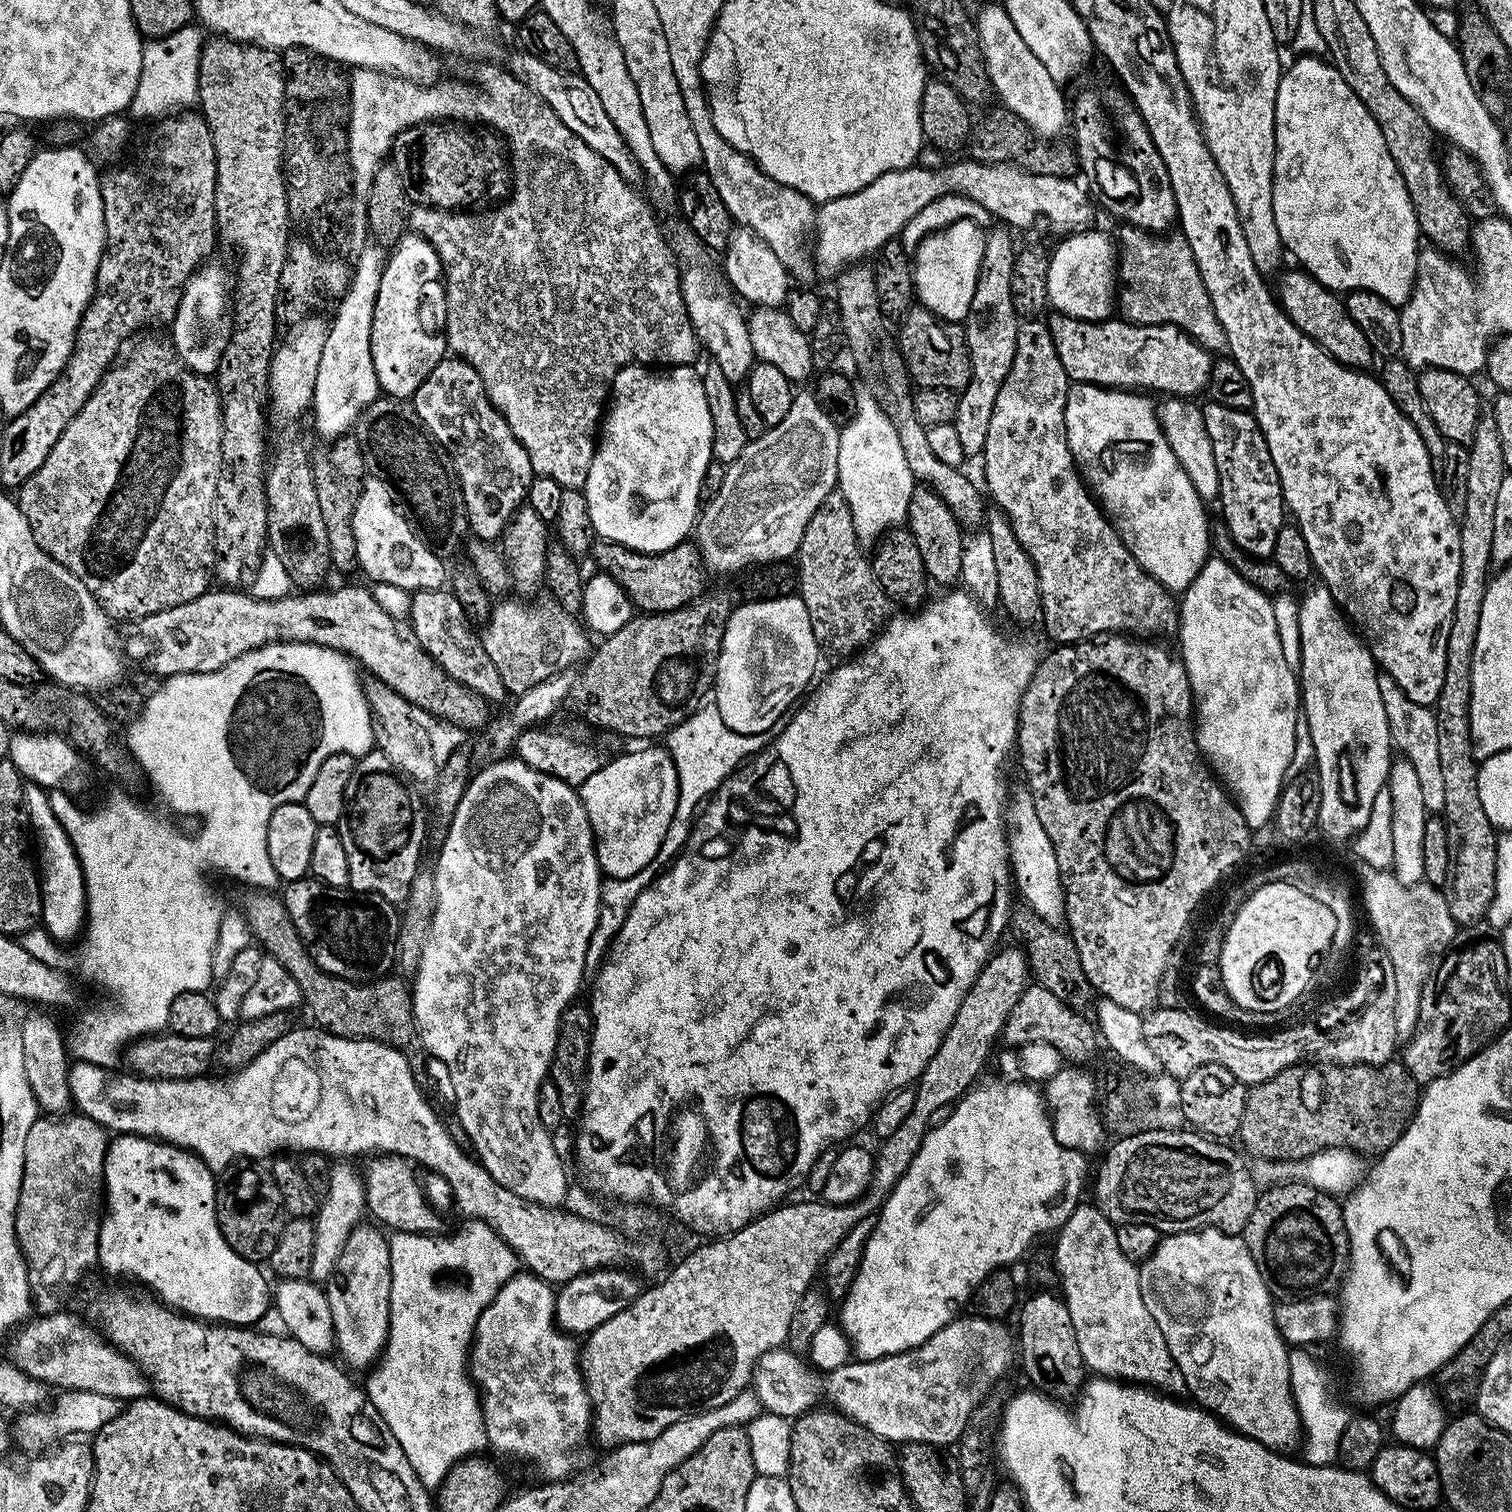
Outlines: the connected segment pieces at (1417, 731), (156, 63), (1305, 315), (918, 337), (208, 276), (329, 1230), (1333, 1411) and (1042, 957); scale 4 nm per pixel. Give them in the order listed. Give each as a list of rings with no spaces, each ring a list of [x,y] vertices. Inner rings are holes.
[[[1386,674],[1378,675],[1378,690],[1382,694],[1382,706],[1386,706],[1384,723],[1388,725],[1395,751],[1414,766],[1418,773],[1418,783],[1422,789],[1422,799],[1426,801],[1429,813],[1443,813],[1446,802],[1442,765],[1438,759],[1438,722],[1435,711],[1427,704],[1410,702],[1406,690]]]
[[[189,26],[173,36],[161,40],[148,40],[142,54],[142,74],[138,78],[138,90],[132,100],[131,111],[140,116],[163,118],[177,110],[188,110],[197,103],[198,74],[200,73],[201,29]]]
[[[1303,270],[1288,272],[1280,280],[1280,292],[1278,288],[1278,303],[1287,314],[1289,320],[1302,330],[1320,348],[1325,348],[1339,364],[1357,370],[1371,369],[1374,353],[1370,342],[1366,342],[1366,334],[1358,330],[1354,318],[1346,310],[1343,299],[1331,288],[1322,286]]]
[[[913,306],[904,313],[899,324],[898,351],[904,359],[904,369],[908,371],[908,379],[916,388],[963,390],[968,385],[972,367],[963,323],[941,320],[929,308]]]
[[[215,260],[209,261],[197,268],[187,280],[179,308],[170,325],[170,339],[177,356],[188,368],[200,375],[213,375],[221,354],[228,345],[228,335],[231,332],[230,321],[230,274]]]
[[[340,1160],[331,1165],[330,1188],[328,1194],[321,1199],[314,1217],[315,1226],[313,1261],[309,1279],[315,1283],[325,1283],[330,1280],[336,1271],[338,1258],[345,1248],[346,1239],[350,1236],[357,1224],[361,1223],[367,1207],[367,1192],[364,1186],[363,1175],[358,1168],[354,1168],[351,1161]]]
[[[1308,1350],[1289,1351],[1290,1358],[1290,1386],[1296,1409],[1300,1415],[1302,1429],[1303,1459],[1309,1464],[1337,1463],[1339,1454],[1339,1439],[1342,1438],[1343,1428],[1347,1426],[1350,1412],[1336,1401],[1332,1393],[1332,1384],[1328,1381],[1326,1373],[1320,1369],[1320,1364]]]
[[[1028,906],[1017,907],[1010,916],[1011,931],[1016,931],[1019,943],[1028,957],[1028,970],[1031,979],[1041,984],[1054,998],[1066,1002],[1066,1006],[1077,1010],[1088,1010],[1094,1004],[1094,989],[1086,978],[1086,970],[1082,970],[1082,958],[1078,958],[1078,950],[1072,937],[1061,927],[1048,925],[1032,912]],[[1020,908],[1020,909],[1019,909]],[[1088,1008],[1088,1009],[1084,1009]]]

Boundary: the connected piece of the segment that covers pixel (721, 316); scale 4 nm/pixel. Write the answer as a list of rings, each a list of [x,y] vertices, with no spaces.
[[[692,254],[684,261],[680,288],[697,341],[712,354],[711,361],[721,367],[728,381],[733,384],[743,383],[756,359],[750,343],[747,317],[738,306],[740,304],[731,295],[728,297],[722,292],[715,272],[708,268],[698,254]]]

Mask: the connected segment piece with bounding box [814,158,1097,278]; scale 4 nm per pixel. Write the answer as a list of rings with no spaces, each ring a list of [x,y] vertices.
[[[971,158],[948,164],[945,168],[920,167],[883,172],[870,182],[870,186],[825,200],[817,207],[814,225],[814,268],[817,273],[832,278],[849,266],[859,265],[863,256],[871,257],[888,240],[897,239],[901,235],[900,228],[907,229],[910,218],[914,218],[918,210],[943,196],[970,198],[978,202],[980,208],[985,208],[989,217],[996,219],[997,216],[1000,219],[997,221],[1013,229],[1028,228],[1039,220],[1045,220],[1059,234],[1086,232],[1093,227],[1092,219],[1097,209],[1094,204],[1092,209],[1087,194],[1075,184],[1077,181],[1067,176],[1043,176],[1023,172],[1012,164],[983,164]]]

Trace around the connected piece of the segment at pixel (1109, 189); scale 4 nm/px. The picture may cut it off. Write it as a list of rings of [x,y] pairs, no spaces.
[[[1123,87],[1116,88],[1084,88],[1076,96],[1076,101],[1070,104],[1070,128],[1076,131],[1074,147],[1081,169],[1092,172],[1092,184],[1100,195],[1099,207],[1112,216],[1124,220],[1125,225],[1133,228],[1143,228],[1153,234],[1164,234],[1168,228],[1177,223],[1174,190],[1170,186],[1170,174],[1166,174],[1166,166],[1154,146],[1148,133],[1148,127],[1140,116],[1140,111],[1132,102],[1132,97]]]

